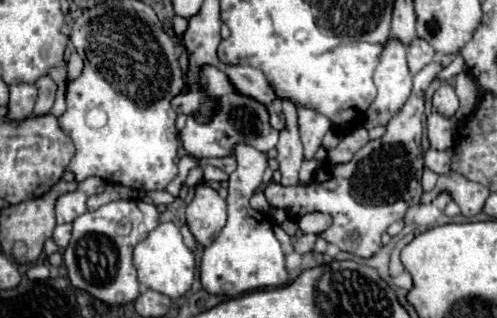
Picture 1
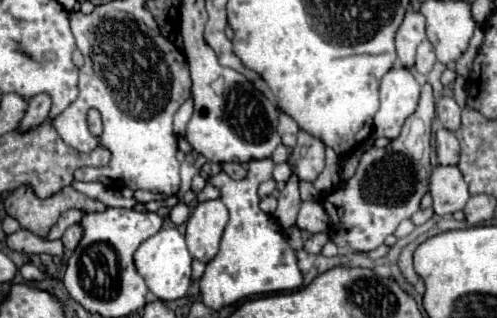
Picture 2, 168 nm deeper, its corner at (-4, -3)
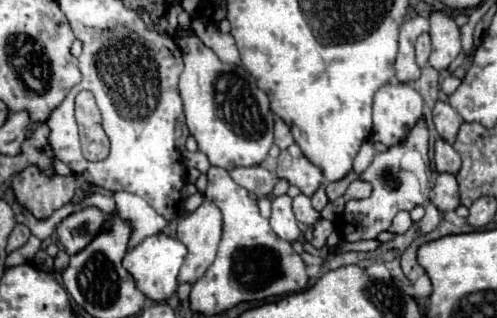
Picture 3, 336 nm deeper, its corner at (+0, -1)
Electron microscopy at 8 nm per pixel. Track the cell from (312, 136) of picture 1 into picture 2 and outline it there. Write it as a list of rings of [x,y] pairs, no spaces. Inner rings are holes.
[[[304,130],[298,132],[298,144],[292,148],[288,162],[300,180],[314,182],[324,170],[324,142]]]

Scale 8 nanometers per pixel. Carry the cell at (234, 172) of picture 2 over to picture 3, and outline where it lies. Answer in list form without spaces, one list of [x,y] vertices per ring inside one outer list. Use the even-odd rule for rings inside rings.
[[[250,166],[250,168],[234,168],[230,172],[232,180],[246,188],[248,192],[254,192],[258,198],[266,198],[272,194],[272,188],[276,184],[276,174],[270,172],[264,166]]]

